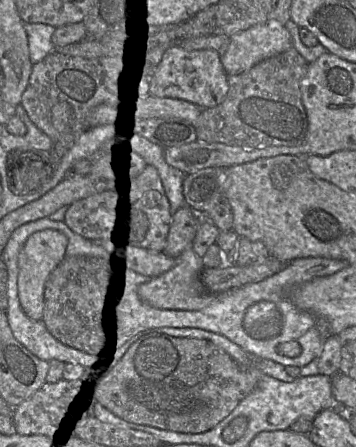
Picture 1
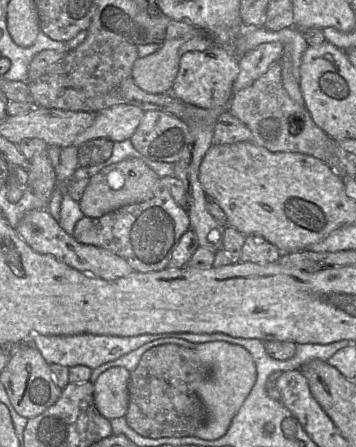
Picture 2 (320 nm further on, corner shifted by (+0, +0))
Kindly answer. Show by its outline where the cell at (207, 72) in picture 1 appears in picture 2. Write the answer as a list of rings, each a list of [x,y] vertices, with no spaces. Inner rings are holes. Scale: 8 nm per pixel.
[[[219,45],[205,51],[186,52],[180,59],[177,77],[170,94],[181,102],[203,109],[226,107],[232,97],[232,88],[239,74],[239,57]]]

